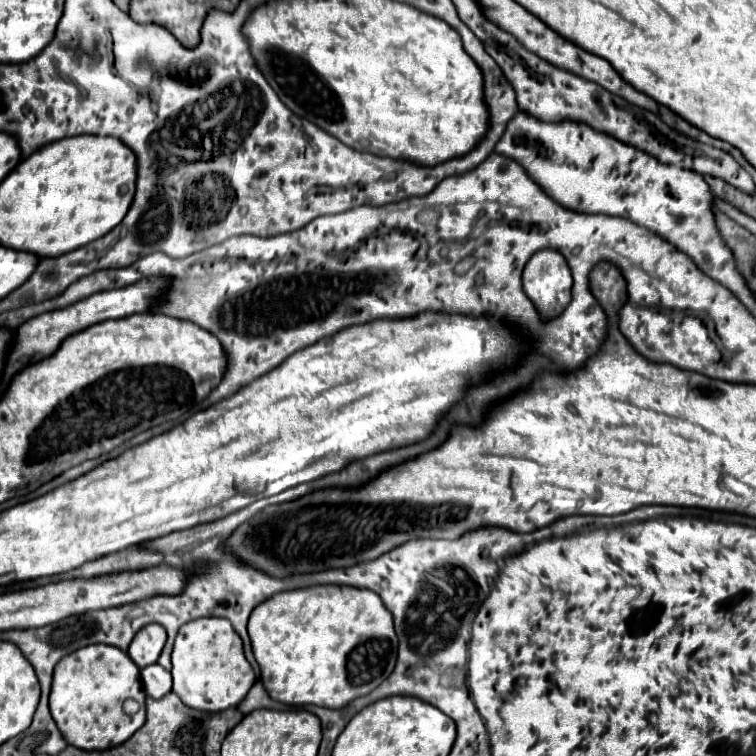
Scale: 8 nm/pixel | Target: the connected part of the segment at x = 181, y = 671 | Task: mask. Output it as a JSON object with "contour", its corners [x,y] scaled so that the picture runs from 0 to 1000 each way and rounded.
{"contour":[[[294,816],[257,819],[238,829],[228,861],[228,896],[228,914],[246,933],[280,943],[312,935],[339,901],[336,888],[323,869],[320,845],[307,832],[304,821]]]}

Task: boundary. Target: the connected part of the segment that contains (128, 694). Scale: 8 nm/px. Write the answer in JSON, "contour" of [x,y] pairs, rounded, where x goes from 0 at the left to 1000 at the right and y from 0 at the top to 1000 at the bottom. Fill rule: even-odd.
{"contour":[[[116,853],[77,874],[63,922],[66,943],[85,978],[111,993],[138,993],[164,983],[193,954],[193,917],[185,903],[185,885],[177,874],[148,853]],[[177,925],[185,938],[175,946],[164,940],[164,927]]]}

